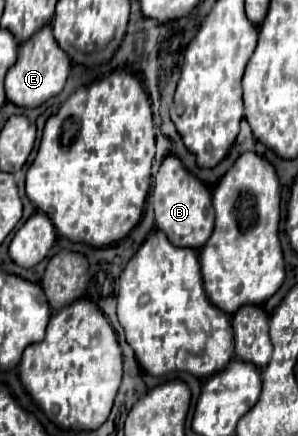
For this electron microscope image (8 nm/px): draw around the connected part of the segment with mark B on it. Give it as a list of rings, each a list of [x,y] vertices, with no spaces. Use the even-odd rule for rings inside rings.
[[[167,155],[155,175],[155,185],[151,191],[151,201],[155,207],[155,227],[161,229],[169,241],[177,247],[201,249],[213,231],[213,205],[207,185],[195,179],[181,163],[177,155]]]

